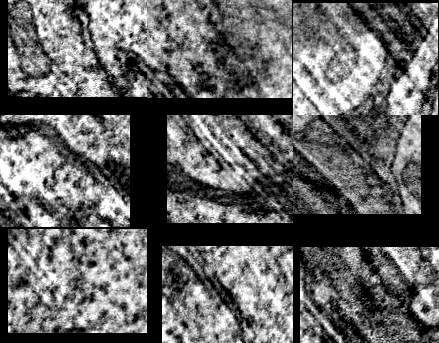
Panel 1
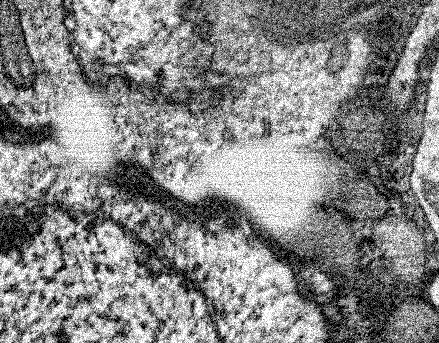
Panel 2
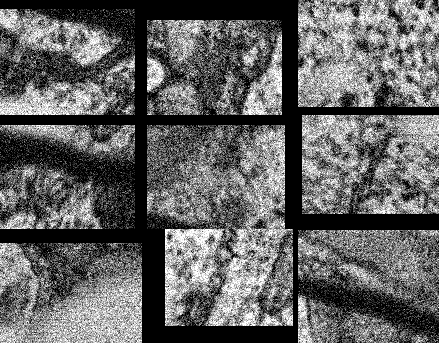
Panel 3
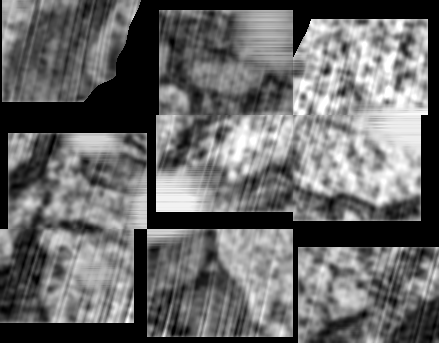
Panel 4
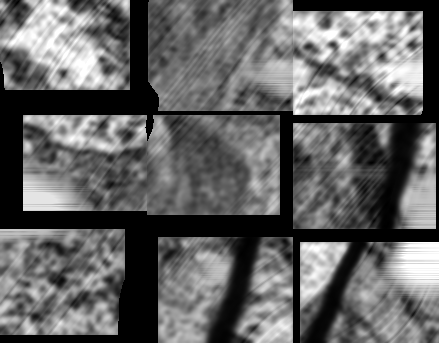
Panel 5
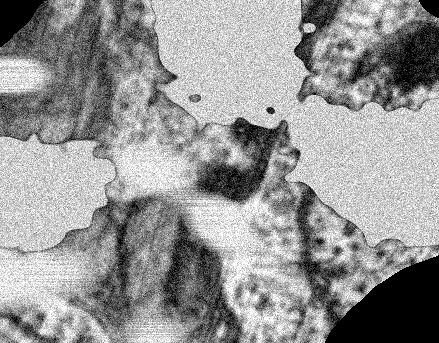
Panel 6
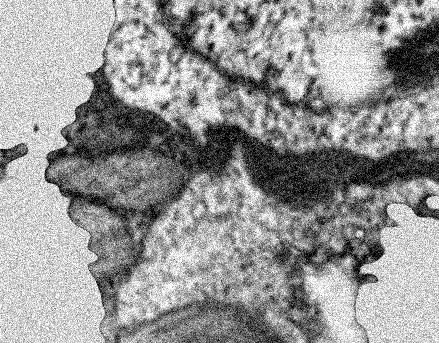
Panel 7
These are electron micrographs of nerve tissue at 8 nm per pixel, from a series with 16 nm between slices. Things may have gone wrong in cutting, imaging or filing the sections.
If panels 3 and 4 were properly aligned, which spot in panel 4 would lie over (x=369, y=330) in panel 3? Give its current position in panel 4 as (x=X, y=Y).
(x=203, y=316)

